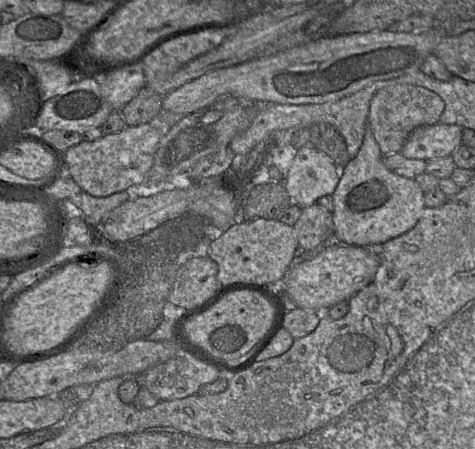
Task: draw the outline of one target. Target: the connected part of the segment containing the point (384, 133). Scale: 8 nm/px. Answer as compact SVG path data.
M399 84L380 89L372 98L368 124L382 155L400 152L409 135L418 127L439 123L444 101L436 93L420 86Z

